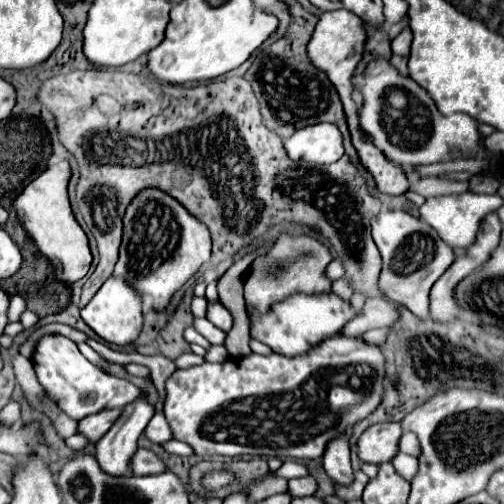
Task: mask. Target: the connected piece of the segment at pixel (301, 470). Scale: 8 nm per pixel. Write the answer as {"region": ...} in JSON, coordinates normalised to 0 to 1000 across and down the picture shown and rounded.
{"region":[[[563,915],[556,931],[536,935],[536,938],[548,946],[563,946],[563,950],[587,950],[587,946],[607,946],[611,931],[607,931],[607,923],[599,923],[591,915]]]}

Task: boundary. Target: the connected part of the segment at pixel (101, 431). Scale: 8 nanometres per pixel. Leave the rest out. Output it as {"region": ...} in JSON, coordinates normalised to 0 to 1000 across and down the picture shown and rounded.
{"region":[[[214,812],[214,815],[175,823],[159,835],[159,859],[171,863],[183,879],[190,879],[214,859],[214,851],[230,839],[238,823],[242,823],[242,812]]]}

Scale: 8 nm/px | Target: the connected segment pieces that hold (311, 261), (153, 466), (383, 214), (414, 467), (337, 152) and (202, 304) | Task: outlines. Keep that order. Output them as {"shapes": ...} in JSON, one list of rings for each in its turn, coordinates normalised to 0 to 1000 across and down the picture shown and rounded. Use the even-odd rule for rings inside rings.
{"shapes":[[[[560,462],[548,478],[548,486],[540,490],[540,498],[524,510],[512,510],[500,530],[508,542],[500,542],[500,550],[484,562],[484,589],[488,589],[488,617],[494,633],[500,627],[500,615],[512,613],[522,617],[579,585],[583,577],[603,577],[603,581],[651,581],[655,577],[655,565],[659,558],[647,550],[647,530],[651,522],[659,518],[659,502],[651,498],[647,486],[639,486],[635,478],[627,478],[623,470],[611,470],[611,466],[571,466],[571,462]],[[532,522],[548,522],[548,526],[563,526],[563,538],[552,538],[552,546],[540,546],[540,554],[528,554],[524,542],[528,542],[528,530]]],[[[274,891],[262,911],[262,935],[266,942],[313,942],[333,935],[325,915],[298,891]]],[[[754,419],[738,435],[738,470],[758,506],[758,538],[750,554],[754,577],[770,593],[806,605],[833,633],[849,633],[849,581],[873,546],[901,522],[901,494],[881,482],[857,450],[806,419]]],[[[790,899],[778,911],[778,923],[786,927],[786,938],[798,942],[798,950],[810,950],[810,954],[817,954],[825,935],[829,935],[829,911],[821,911],[813,903],[802,903],[802,899]]],[[[627,244],[599,252],[579,272],[563,276],[575,315],[615,323],[663,323],[683,308],[679,264],[663,244]]],[[[385,587],[379,599],[379,619],[385,621],[385,629],[409,629],[411,605],[413,597],[407,589]]]]}

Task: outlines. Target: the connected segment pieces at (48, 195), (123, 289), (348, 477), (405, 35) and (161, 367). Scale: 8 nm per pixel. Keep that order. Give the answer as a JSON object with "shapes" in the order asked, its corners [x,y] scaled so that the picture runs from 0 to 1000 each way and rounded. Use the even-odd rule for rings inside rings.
{"shapes":[[[[135,319],[99,327],[28,399],[28,415],[36,419],[40,442],[63,466],[79,502],[87,502],[111,530],[111,554],[119,554],[127,562],[147,562],[147,558],[163,554],[175,542],[179,522],[183,522],[175,470],[163,458],[163,450],[151,442],[151,431],[139,411],[139,395],[135,395],[139,351],[143,351],[143,335],[139,335]]],[[[218,550],[202,569],[198,577],[183,589],[183,597],[163,613],[163,633],[214,681],[222,685],[238,685],[238,688],[250,688],[250,685],[262,685],[278,657],[282,657],[282,609],[278,609],[282,593],[278,585],[246,558],[246,554],[230,554],[230,550]]],[[[690,859],[659,871],[643,899],[643,935],[667,962],[694,962],[702,954],[698,923],[694,923],[694,891],[690,891]]],[[[806,54],[796,65],[776,83],[776,99],[782,107],[794,111],[813,109],[813,91],[817,83],[817,63],[812,54]]],[[[321,702],[294,708],[278,704],[274,720],[282,720],[282,724],[294,724],[294,728],[298,728],[302,758],[315,780],[315,794],[310,802],[310,812],[313,812],[313,817],[323,817],[329,782],[327,758],[329,752],[337,748],[345,736],[349,736],[349,724],[345,724],[345,716],[329,710]],[[313,708],[317,708],[317,716],[313,716]]]]}

